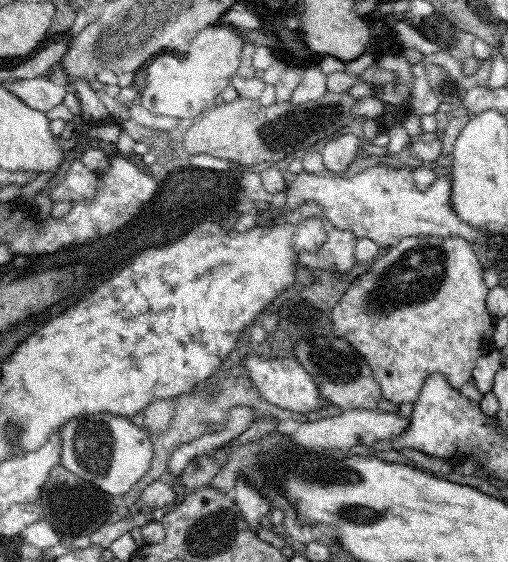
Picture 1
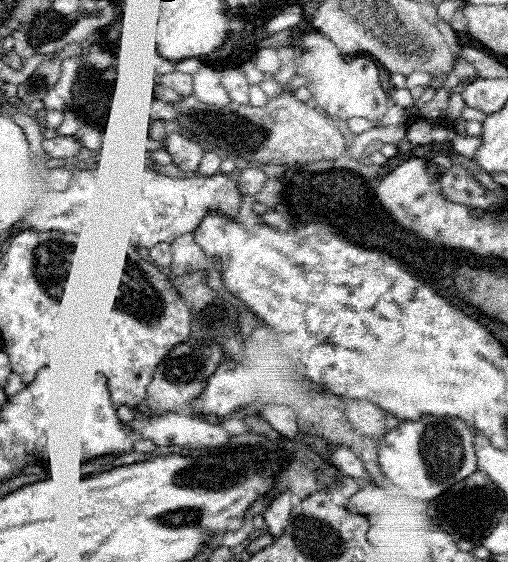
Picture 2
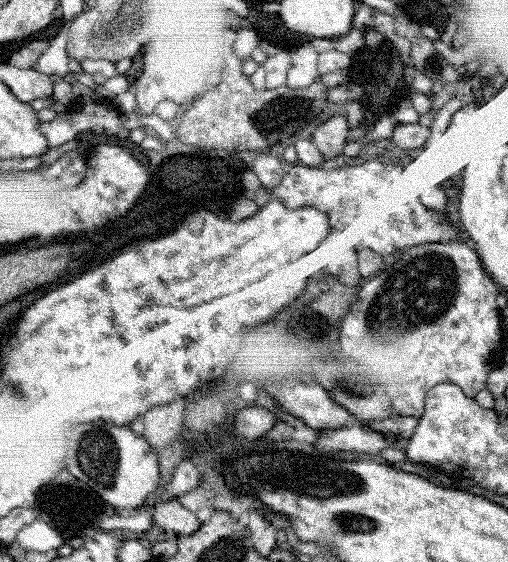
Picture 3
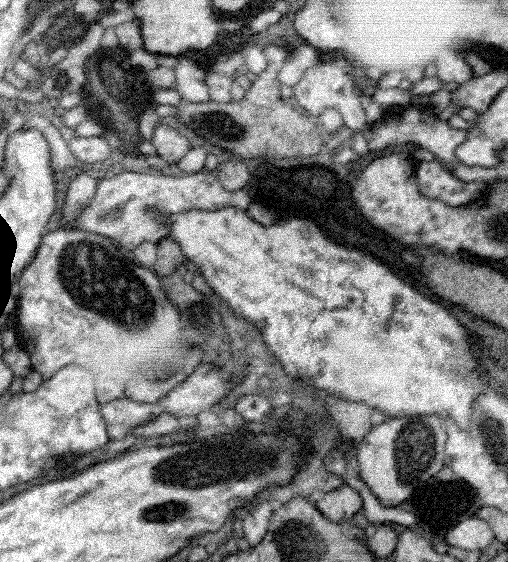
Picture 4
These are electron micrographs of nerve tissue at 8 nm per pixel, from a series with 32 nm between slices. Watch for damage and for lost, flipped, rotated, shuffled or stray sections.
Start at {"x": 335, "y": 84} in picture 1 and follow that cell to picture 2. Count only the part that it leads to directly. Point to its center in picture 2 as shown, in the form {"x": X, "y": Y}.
{"x": 183, "y": 84}

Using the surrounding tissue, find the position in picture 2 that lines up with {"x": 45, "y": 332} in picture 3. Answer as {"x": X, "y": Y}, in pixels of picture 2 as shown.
{"x": 468, "y": 353}

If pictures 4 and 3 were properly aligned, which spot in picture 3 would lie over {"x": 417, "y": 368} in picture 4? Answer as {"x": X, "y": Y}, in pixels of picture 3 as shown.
{"x": 80, "y": 353}

